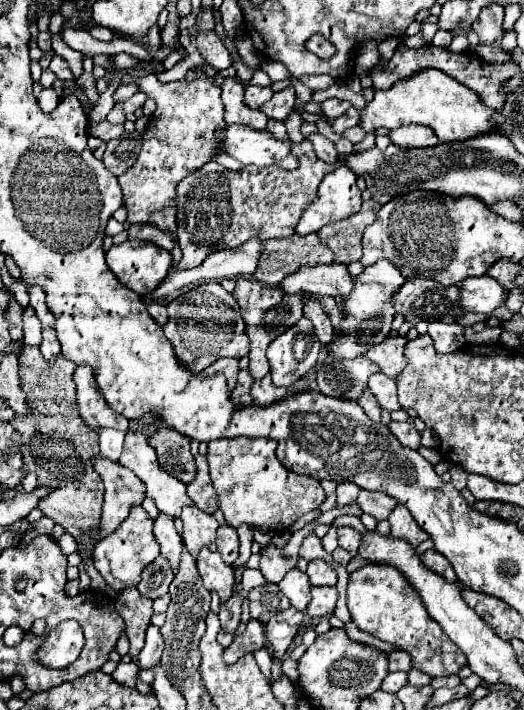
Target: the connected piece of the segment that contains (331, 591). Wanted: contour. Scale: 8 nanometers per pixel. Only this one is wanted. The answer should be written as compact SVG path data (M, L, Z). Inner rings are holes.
M316 586L316 588L312 588L312 602L310 602L306 614L310 618L324 618L324 616L334 612L336 600L338 600L338 592L334 586L330 586L330 588Z

